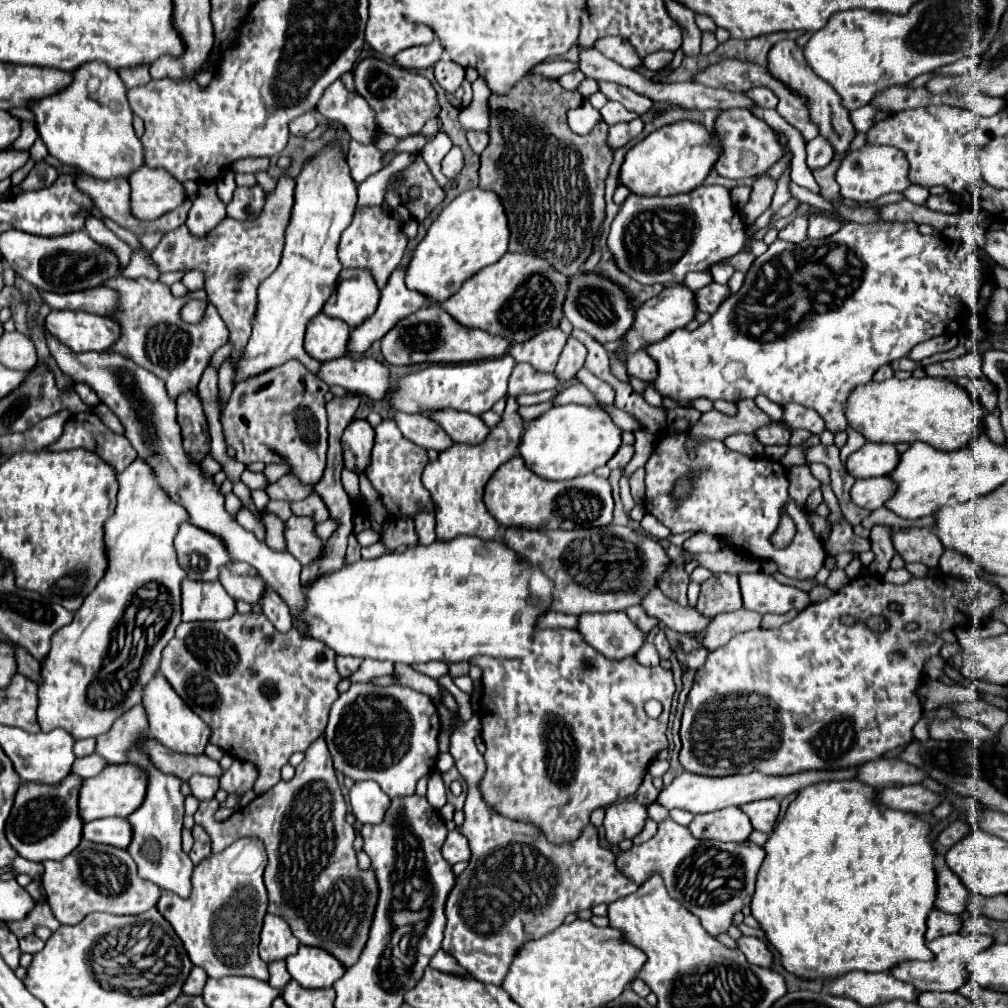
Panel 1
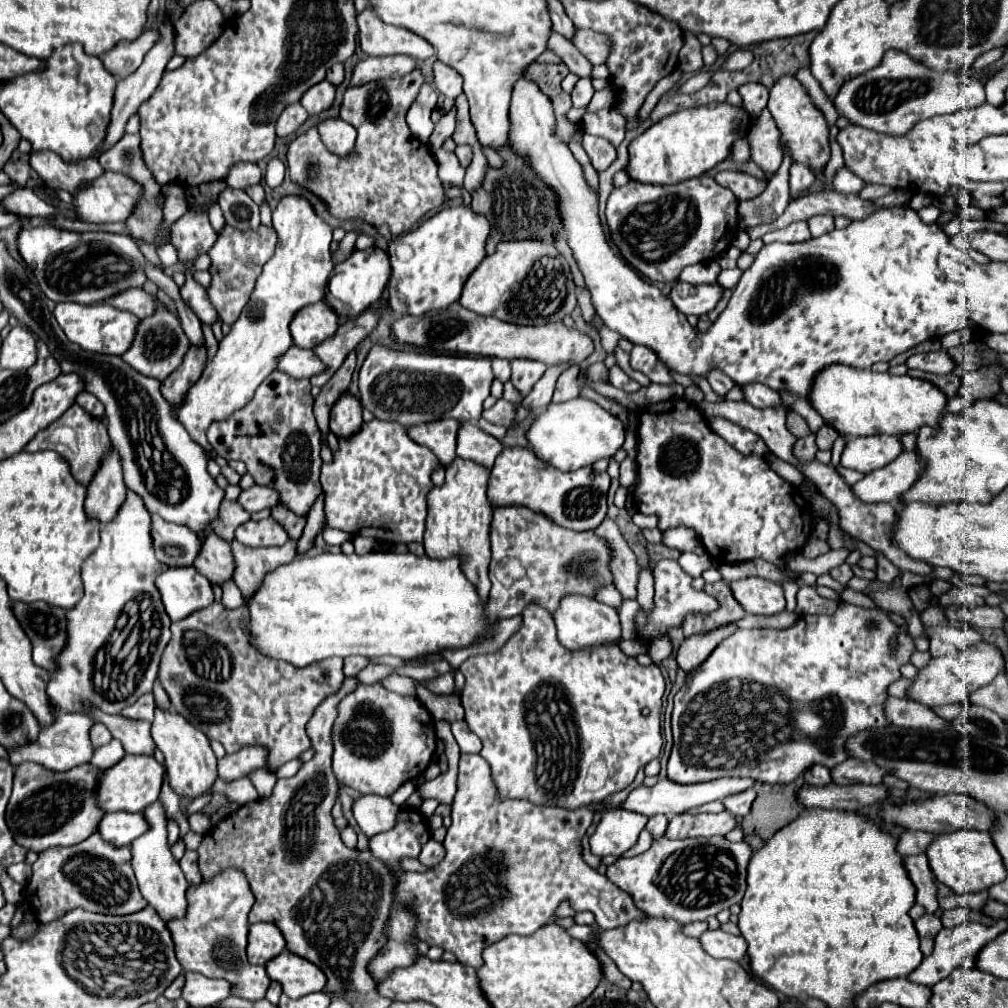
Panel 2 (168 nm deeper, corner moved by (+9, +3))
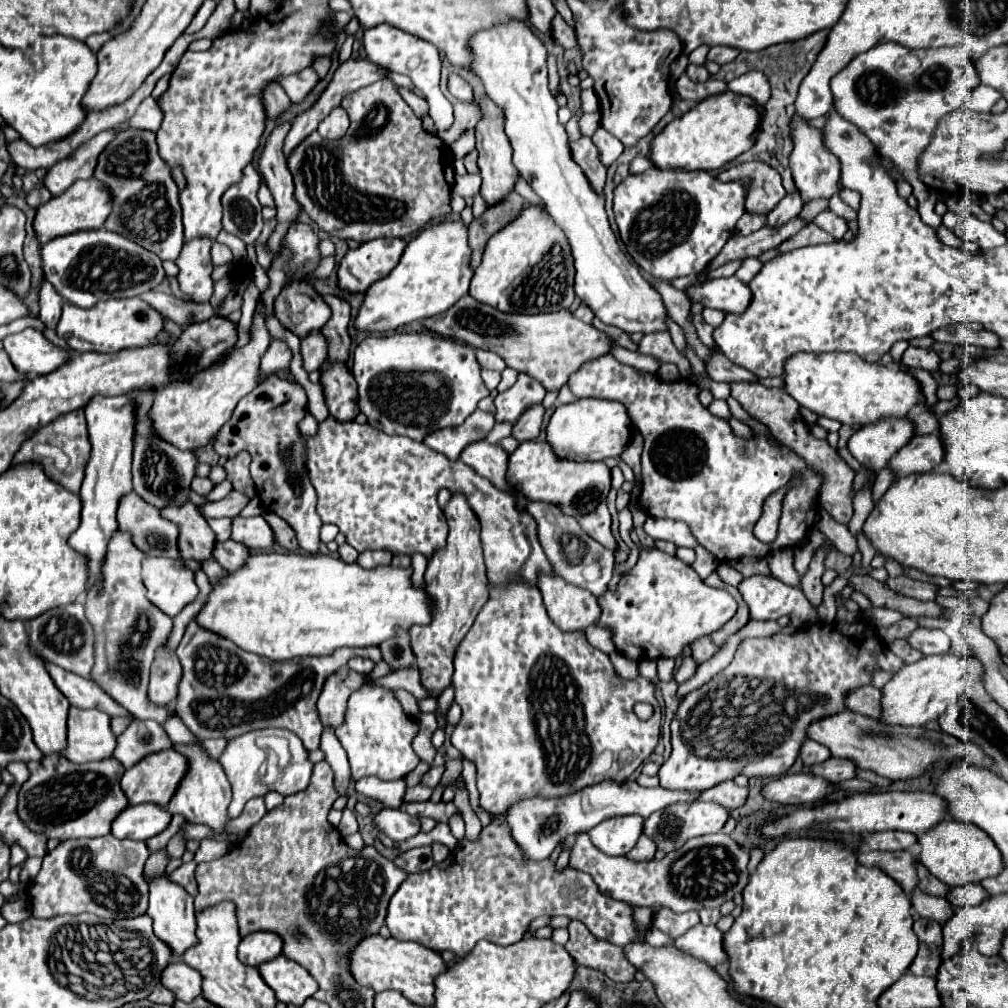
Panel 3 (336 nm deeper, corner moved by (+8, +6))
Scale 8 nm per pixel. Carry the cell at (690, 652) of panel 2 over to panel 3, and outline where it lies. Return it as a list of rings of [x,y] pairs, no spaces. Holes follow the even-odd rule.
[[[685,656],[683,662],[681,662],[681,668],[679,668],[677,674],[675,674],[675,680],[677,680],[679,684],[683,684],[683,682],[687,682],[695,672],[697,672],[697,662],[695,662],[695,658],[693,658],[693,656]]]

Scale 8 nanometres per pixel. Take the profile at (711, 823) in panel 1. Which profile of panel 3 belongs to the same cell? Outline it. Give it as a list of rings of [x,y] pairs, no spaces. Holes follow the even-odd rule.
[[[693,802],[689,804],[673,804],[667,806],[665,810],[657,810],[657,814],[653,812],[647,820],[645,820],[645,828],[643,832],[655,840],[657,848],[661,848],[663,852],[671,852],[681,848],[689,838],[695,836],[703,836],[703,834],[713,834],[719,832],[723,828],[723,824],[727,822],[729,812],[721,806],[721,804],[711,804],[711,802]]]

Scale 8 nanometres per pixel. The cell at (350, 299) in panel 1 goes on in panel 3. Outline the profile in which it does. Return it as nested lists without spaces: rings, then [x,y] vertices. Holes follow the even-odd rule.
[[[377,238],[349,250],[337,268],[339,288],[351,294],[369,290],[373,282],[385,278],[399,264],[403,250],[405,240],[401,238]]]

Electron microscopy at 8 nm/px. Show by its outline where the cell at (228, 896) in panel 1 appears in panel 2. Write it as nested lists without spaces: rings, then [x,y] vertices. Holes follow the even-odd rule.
[[[226,869],[212,881],[188,889],[188,917],[172,921],[168,929],[176,943],[176,957],[184,971],[196,971],[206,977],[230,981],[232,995],[248,1001],[264,999],[270,979],[262,965],[250,965],[246,959],[248,911],[252,907],[252,891],[246,877],[238,869]]]

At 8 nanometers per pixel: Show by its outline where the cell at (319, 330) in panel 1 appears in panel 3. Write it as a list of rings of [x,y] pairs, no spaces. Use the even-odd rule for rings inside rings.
[[[293,282],[275,300],[275,318],[295,336],[305,338],[329,322],[331,310],[313,286],[305,282]]]

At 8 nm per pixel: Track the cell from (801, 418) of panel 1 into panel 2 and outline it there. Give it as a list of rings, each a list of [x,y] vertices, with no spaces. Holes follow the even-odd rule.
[[[748,383],[740,387],[744,393],[744,399],[760,409],[768,407],[768,405],[784,405],[784,401],[780,399],[780,395],[774,389],[768,389],[766,385],[760,383]]]

